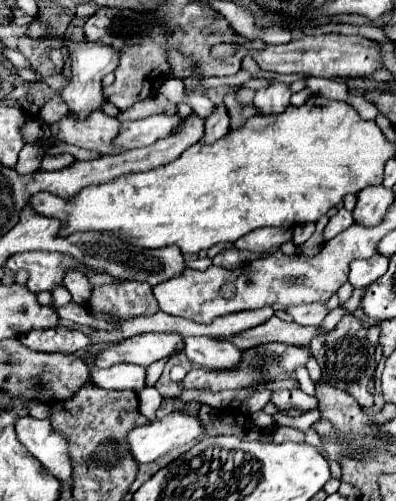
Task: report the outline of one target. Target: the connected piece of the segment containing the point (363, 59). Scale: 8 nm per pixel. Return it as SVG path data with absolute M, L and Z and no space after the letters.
M336 33L302 37L286 45L264 45L252 53L256 65L272 73L308 73L312 77L360 77L380 67L380 49L376 41L364 37L346 37Z

